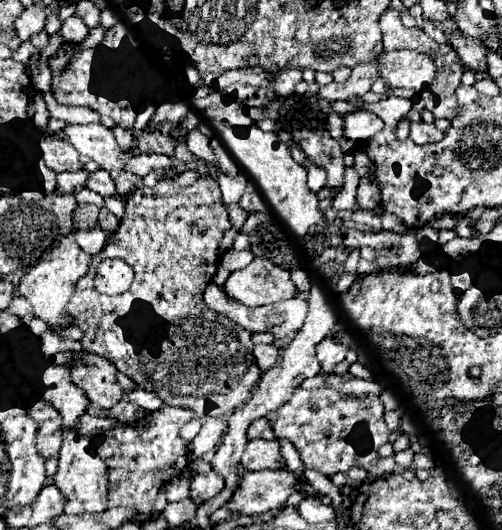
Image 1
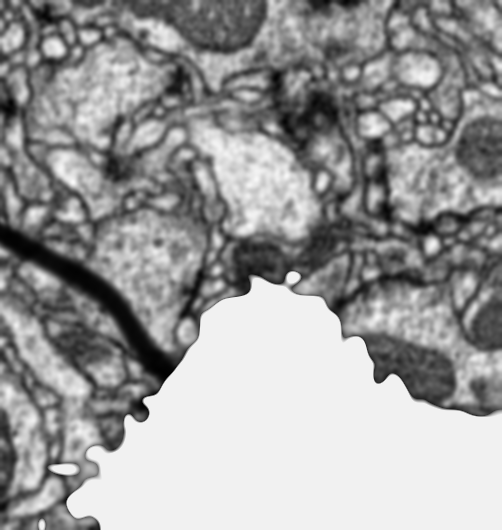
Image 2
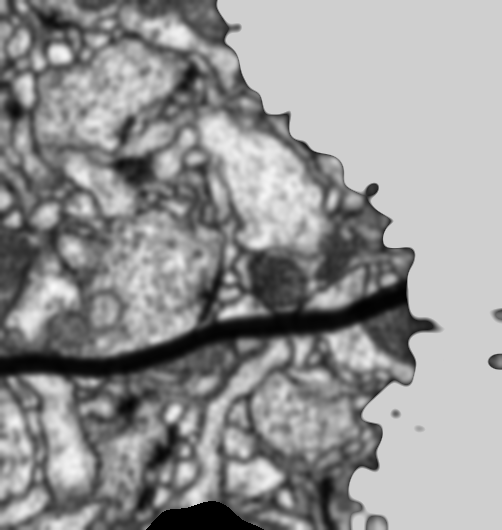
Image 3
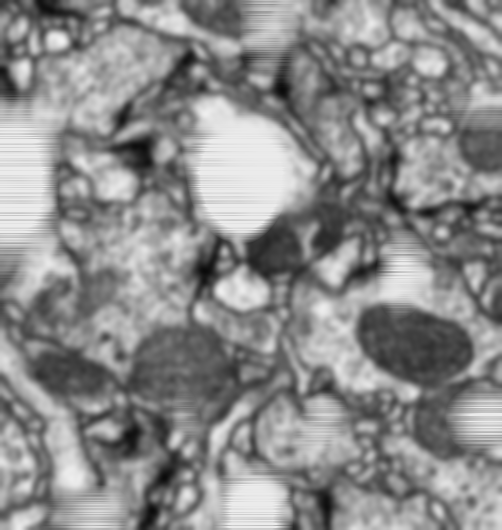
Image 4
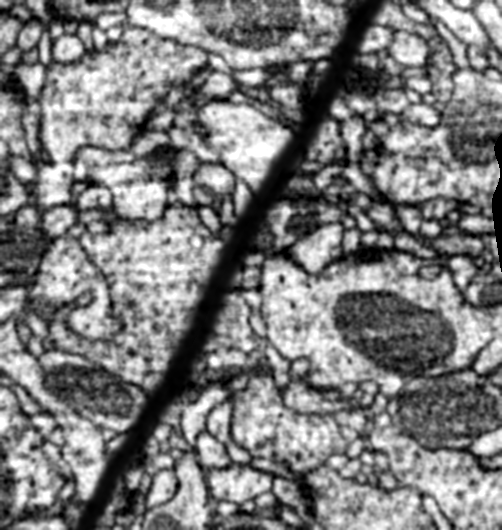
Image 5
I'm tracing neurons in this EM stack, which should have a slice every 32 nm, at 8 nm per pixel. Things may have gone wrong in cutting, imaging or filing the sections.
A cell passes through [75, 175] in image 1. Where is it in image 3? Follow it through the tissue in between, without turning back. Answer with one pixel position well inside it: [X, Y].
[48, 214]

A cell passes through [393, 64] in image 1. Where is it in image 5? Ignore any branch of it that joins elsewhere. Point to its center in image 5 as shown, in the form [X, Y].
[410, 51]

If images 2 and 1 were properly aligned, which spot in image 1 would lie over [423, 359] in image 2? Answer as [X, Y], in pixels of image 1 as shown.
[419, 347]

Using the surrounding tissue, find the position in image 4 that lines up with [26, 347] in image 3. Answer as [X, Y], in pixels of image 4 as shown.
[22, 318]

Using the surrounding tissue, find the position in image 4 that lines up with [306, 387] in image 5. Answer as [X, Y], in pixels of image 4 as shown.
[326, 399]

